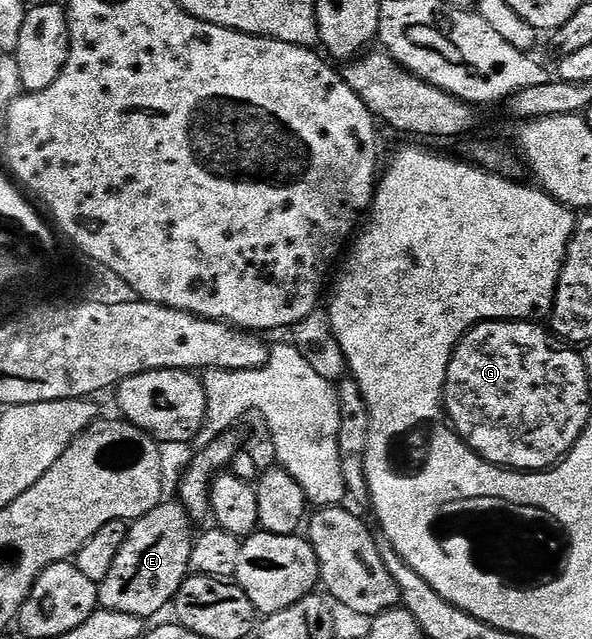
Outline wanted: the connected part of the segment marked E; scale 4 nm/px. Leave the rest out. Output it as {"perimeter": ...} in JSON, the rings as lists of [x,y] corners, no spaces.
{"perimeter":[[[165,499],[156,505],[147,515],[128,526],[123,547],[119,547],[119,555],[115,555],[115,563],[111,563],[111,571],[107,571],[107,579],[103,579],[97,587],[97,600],[100,608],[111,611],[123,611],[127,615],[135,615],[142,619],[150,619],[156,613],[170,608],[173,596],[179,591],[186,577],[190,576],[189,560],[193,550],[194,538],[189,537],[191,522],[187,511],[176,500]]]}

